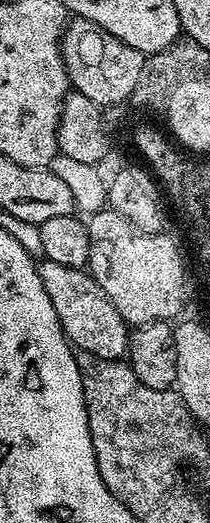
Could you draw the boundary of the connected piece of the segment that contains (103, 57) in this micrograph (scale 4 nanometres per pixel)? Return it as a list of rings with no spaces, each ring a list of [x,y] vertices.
[[[71,18],[60,42],[71,88],[103,109],[124,101],[126,103],[142,81],[146,69],[145,55],[94,22]]]

